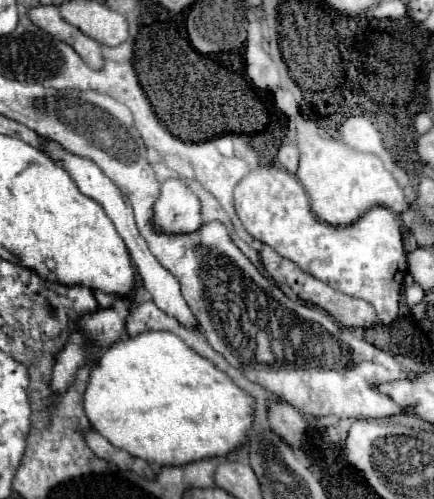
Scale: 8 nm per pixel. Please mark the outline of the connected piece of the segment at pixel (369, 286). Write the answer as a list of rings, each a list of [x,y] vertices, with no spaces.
[[[280,166],[254,168],[236,186],[234,200],[236,200],[236,212],[238,212],[244,228],[256,240],[272,246],[280,256],[296,262],[304,272],[316,276],[322,282],[328,282],[338,292],[370,302],[378,312],[380,324],[390,326],[390,322],[394,322],[394,318],[398,316],[400,290],[402,290],[402,282],[406,276],[406,254],[404,254],[404,244],[402,244],[402,222],[398,220],[398,216],[392,210],[374,206],[370,212],[366,212],[360,220],[356,220],[350,226],[330,226],[324,220],[314,216],[308,194],[302,188],[296,174],[290,174]]]

